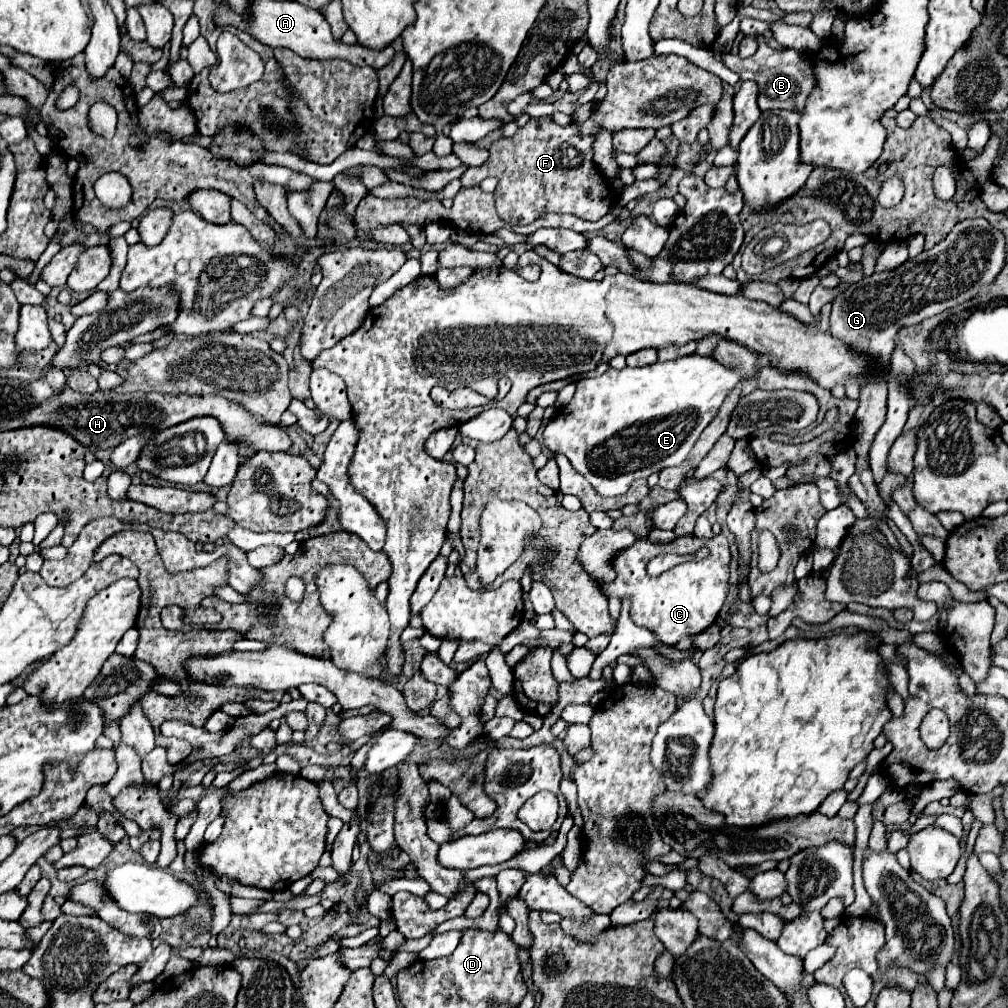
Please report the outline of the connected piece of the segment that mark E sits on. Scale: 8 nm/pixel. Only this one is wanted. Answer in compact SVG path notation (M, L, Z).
M700 354L654 362L642 368L608 368L608 372L598 378L582 378L576 382L576 394L570 404L564 406L558 412L558 418L544 428L544 446L554 454L560 452L568 456L572 466L596 488L598 494L626 494L634 480L648 478L666 466L680 466L740 380L740 368L724 366L716 358Z

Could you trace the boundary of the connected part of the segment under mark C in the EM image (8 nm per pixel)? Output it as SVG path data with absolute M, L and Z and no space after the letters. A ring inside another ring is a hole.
M694 534L674 538L668 544L652 544L646 538L640 538L630 548L620 550L610 564L616 570L614 582L598 584L606 598L628 598L630 600L630 618L648 630L652 630L664 644L676 644L682 636L694 636L706 630L718 616L724 598L728 594L728 576L730 576L730 542L726 534L714 536L710 540L700 540ZM706 546L710 550L708 560L684 562L664 574L650 578L646 574L648 562L658 554L692 554L698 548Z

